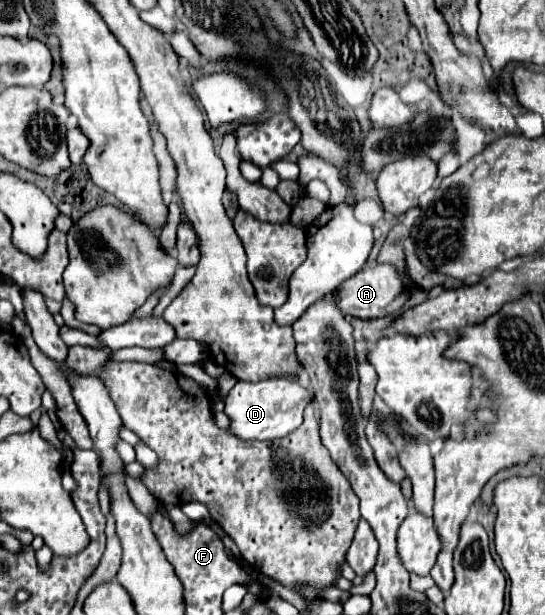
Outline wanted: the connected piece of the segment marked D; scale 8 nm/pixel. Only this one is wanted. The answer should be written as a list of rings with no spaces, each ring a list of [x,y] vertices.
[[[275,377],[259,383],[237,381],[225,399],[225,413],[231,417],[231,433],[241,439],[277,439],[303,423],[303,411],[311,401],[313,393],[293,379]]]

